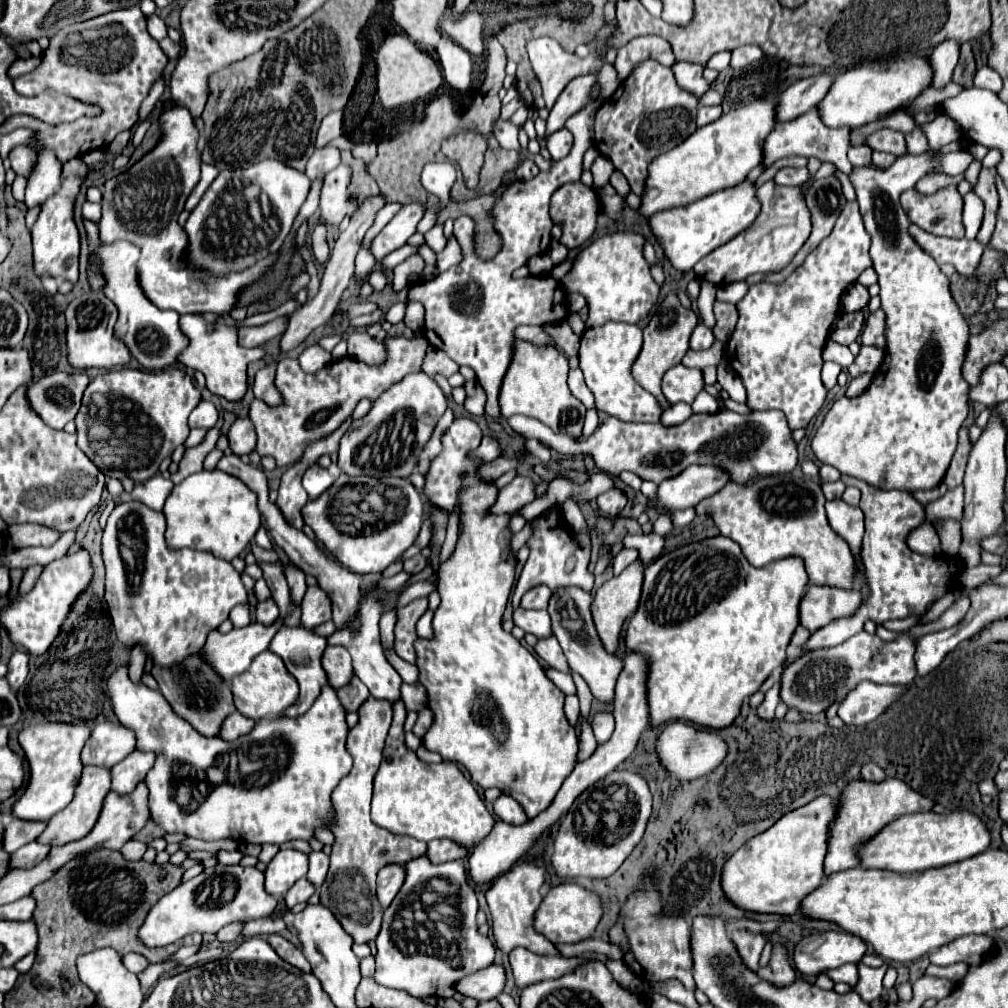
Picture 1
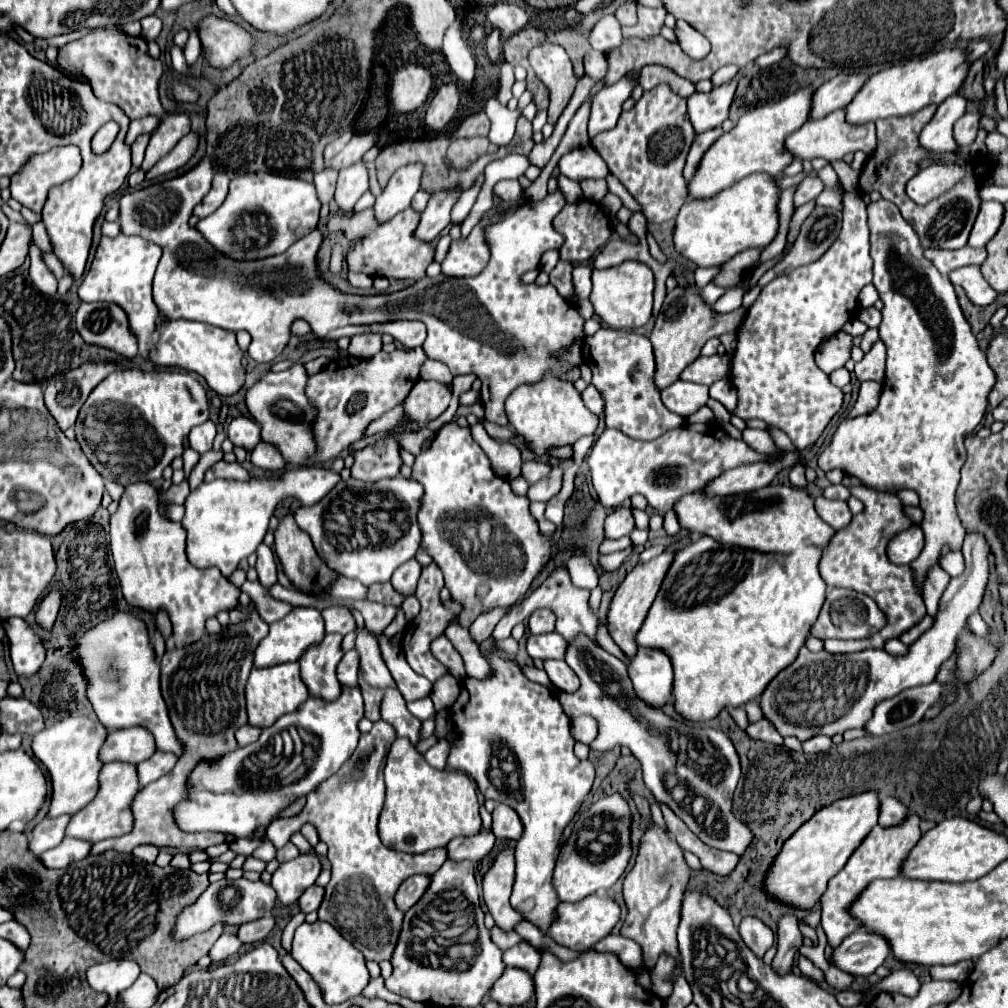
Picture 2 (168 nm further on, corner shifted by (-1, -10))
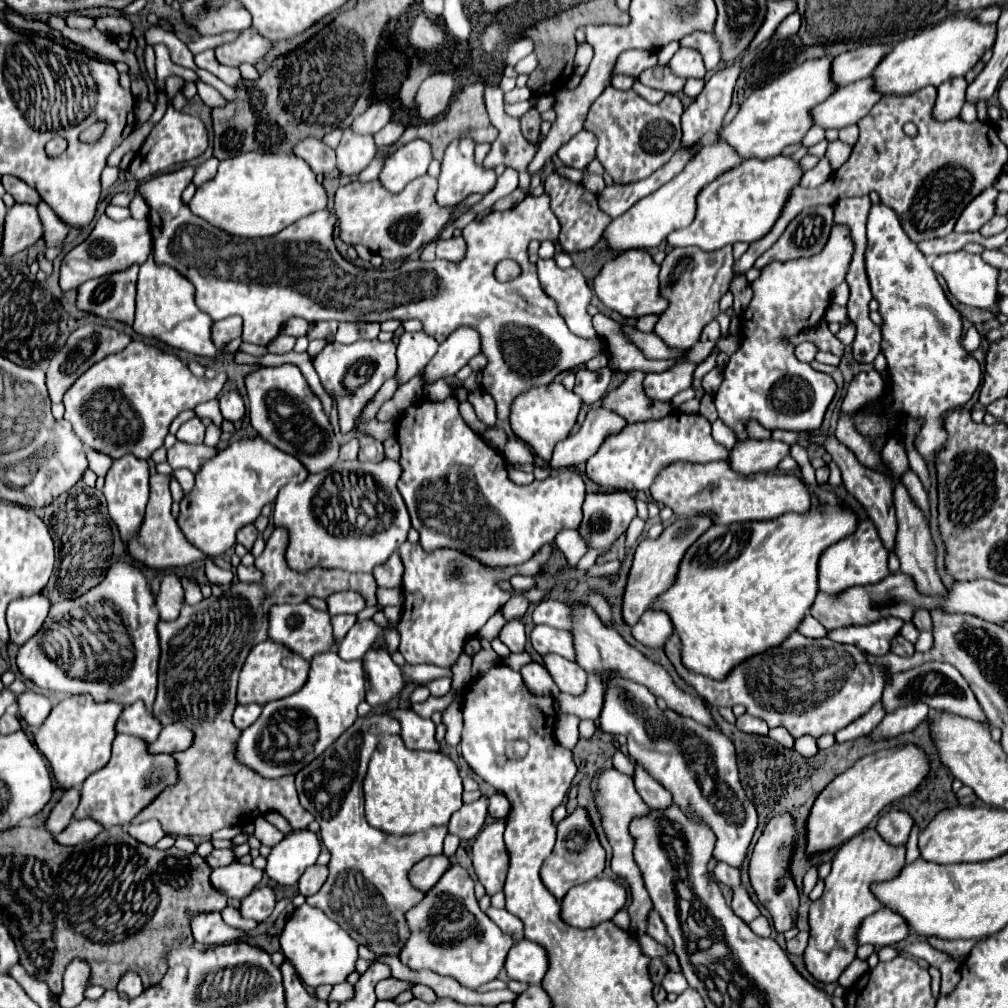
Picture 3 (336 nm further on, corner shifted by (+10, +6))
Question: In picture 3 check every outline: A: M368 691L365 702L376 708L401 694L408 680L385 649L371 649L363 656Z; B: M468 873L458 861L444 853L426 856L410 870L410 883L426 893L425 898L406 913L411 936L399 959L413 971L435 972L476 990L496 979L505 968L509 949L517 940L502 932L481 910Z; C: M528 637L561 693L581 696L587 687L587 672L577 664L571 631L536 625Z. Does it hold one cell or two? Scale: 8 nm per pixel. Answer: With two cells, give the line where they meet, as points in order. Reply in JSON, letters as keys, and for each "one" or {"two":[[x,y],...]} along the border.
{"A":"one","B":{"two":[[454,860],[436,883],[426,892]]},"C":{"two":[[543,657],[548,653],[552,653],[576,661]]}}

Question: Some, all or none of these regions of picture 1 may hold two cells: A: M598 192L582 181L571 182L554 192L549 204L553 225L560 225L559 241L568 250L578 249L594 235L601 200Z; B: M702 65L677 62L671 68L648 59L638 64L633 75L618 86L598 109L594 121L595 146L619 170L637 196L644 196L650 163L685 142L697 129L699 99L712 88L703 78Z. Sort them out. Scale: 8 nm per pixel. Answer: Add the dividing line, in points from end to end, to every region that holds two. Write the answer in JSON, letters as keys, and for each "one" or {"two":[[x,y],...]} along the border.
{"A":"one","B":{"two":[[671,67],[676,82],[698,99]]}}

